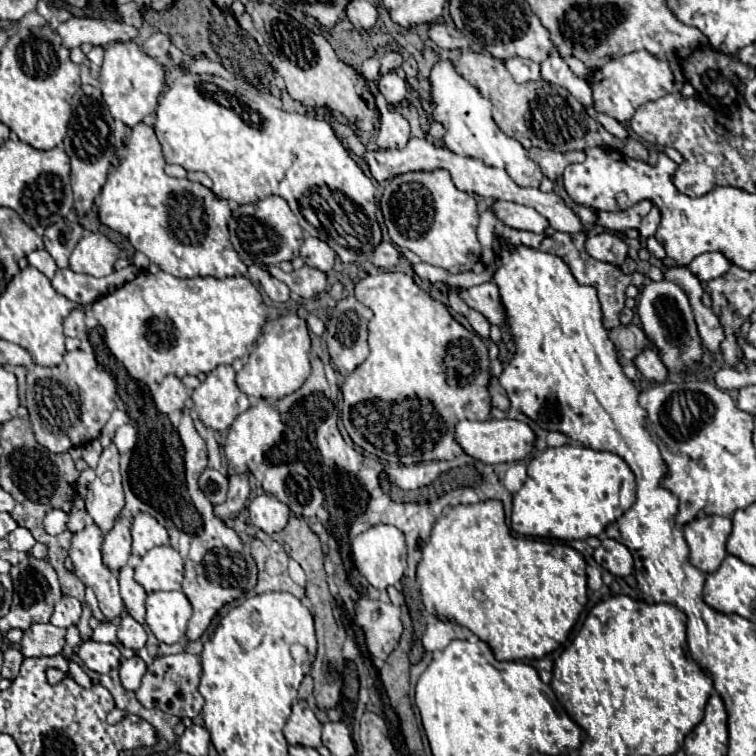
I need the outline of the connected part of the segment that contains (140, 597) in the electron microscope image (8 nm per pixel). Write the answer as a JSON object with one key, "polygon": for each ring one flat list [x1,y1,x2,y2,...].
{"polygon":[[126,564,124,568,120,568,120,572,118,572,118,582,120,582,120,596,122,596,124,604,126,604,128,614,130,614,134,620,138,620,140,624,144,624,146,592,144,592,144,588,134,580,134,570,132,570,132,566]]}

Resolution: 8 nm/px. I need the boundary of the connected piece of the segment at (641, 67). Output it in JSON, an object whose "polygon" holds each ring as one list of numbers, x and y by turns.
{"polygon":[[646,50,624,54,620,58,610,60,606,66,598,68,592,76,590,88,592,88,592,100,594,108,618,122,630,122,634,116,634,110,646,102,658,100,670,92,676,92,674,84,685,83,685,78,679,66,679,74,675,74,668,62,662,62,654,58,652,54,646,54]]}

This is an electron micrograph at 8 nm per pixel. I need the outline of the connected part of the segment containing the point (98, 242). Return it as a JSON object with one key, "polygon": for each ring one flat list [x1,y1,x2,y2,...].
{"polygon":[[88,232,70,256,70,268,90,276,108,276,114,270,114,262,120,258,120,250,104,234]]}

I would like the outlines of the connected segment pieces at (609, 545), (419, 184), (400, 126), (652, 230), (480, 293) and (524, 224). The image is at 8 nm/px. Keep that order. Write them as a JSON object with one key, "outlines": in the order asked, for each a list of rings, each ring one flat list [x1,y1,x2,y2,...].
{"outlines":[[[612,538,602,540,602,544,594,552,594,558,600,566,616,576,630,576,634,572,630,550]],[[418,170,394,176,382,192,380,208,388,234,398,248,408,248,424,262,440,266,452,274,468,272,480,262,476,200,454,186,448,170]],[[380,92,375,97,375,102,380,114,382,114,380,116,380,130,376,136,378,148,382,148,382,150,404,148,410,140,410,126,408,126,406,118,402,114,398,114,396,110,392,110]],[[652,206,652,210,642,218,642,226,640,226,640,238,648,238,656,234,656,228,660,224,660,210,658,206]],[[484,282,480,286,472,286,460,292,462,298,466,300,466,304,478,312,482,312,490,324,496,326,506,326,506,312,500,300,500,292,498,286,494,282]],[[494,200,488,208,508,228,530,230,530,232,536,232,536,234,542,234,544,228,548,228,548,222,534,208,520,206,520,204,514,204,514,202,506,202,506,200]]]}

